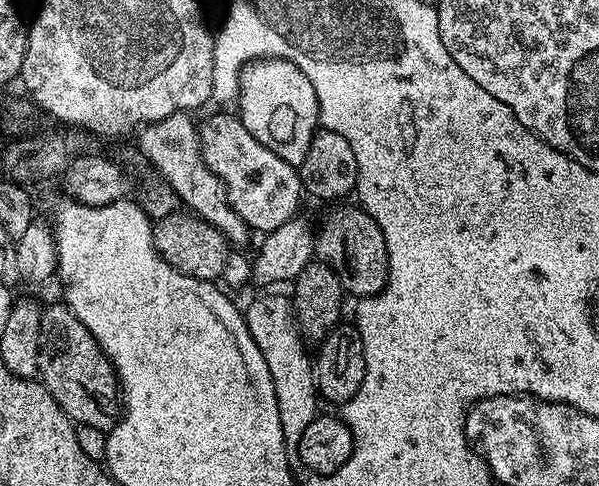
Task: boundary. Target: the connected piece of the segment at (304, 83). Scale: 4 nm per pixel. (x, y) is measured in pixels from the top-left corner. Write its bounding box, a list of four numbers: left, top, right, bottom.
[236,58,320,165]

